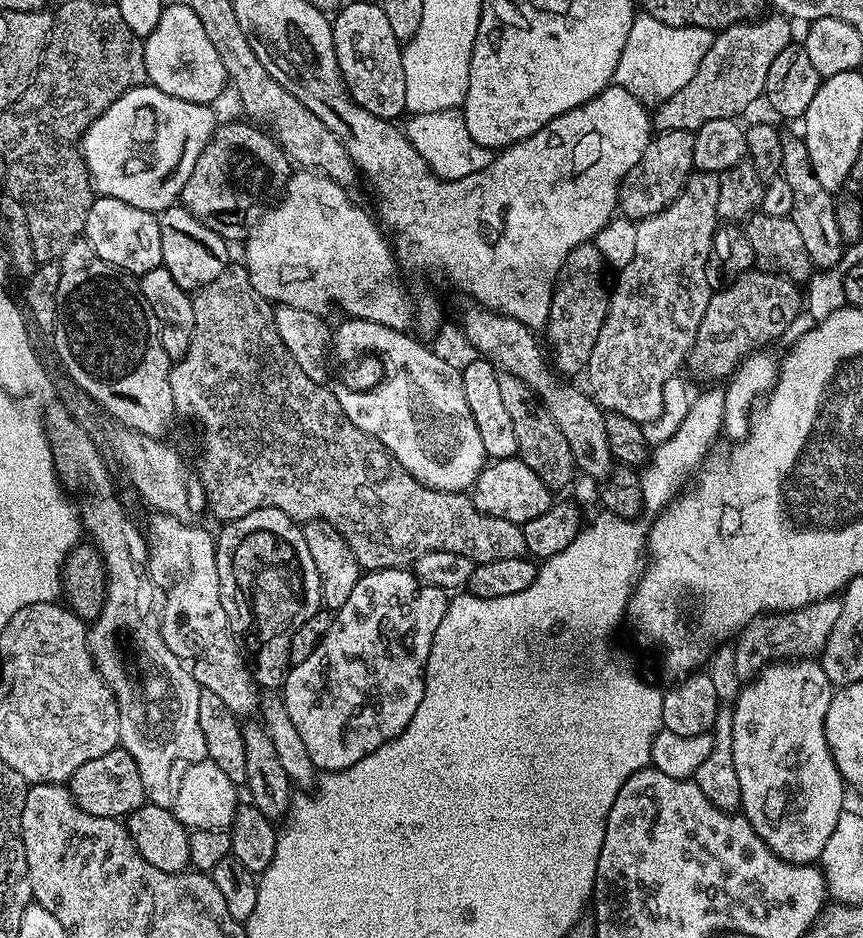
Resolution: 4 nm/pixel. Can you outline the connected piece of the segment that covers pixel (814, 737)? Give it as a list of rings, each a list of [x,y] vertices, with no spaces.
[[[797,658],[791,662],[773,662],[767,665],[755,680],[743,685],[740,696],[737,697],[732,708],[734,767],[738,770],[738,783],[741,787],[742,814],[750,822],[750,826],[756,831],[758,838],[762,838],[762,842],[766,842],[766,846],[770,846],[770,850],[774,854],[778,854],[778,858],[791,864],[815,865],[819,861],[822,850],[826,850],[826,842],[830,838],[830,834],[834,834],[834,826],[838,826],[841,812],[846,808],[846,804],[844,804],[846,785],[844,779],[840,777],[839,770],[836,769],[832,751],[826,742],[826,730],[824,729],[826,710],[832,701],[833,691],[834,685],[828,681],[823,666],[815,659]]]

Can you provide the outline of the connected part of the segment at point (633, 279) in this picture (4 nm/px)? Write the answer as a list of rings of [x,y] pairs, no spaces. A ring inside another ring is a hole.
[[[715,172],[689,175],[675,202],[636,224],[634,256],[626,267],[619,269],[616,285],[613,288],[611,285],[608,309],[586,367],[587,391],[605,413],[617,412],[641,426],[648,426],[651,420],[659,421],[665,415],[664,396],[668,382],[680,367],[685,367],[702,314],[706,314],[713,293],[706,280],[706,264],[718,227],[719,185],[720,178]]]

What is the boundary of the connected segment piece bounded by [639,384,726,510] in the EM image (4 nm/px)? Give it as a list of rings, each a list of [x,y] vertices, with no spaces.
[[[716,384],[691,401],[690,408],[674,434],[661,441],[661,445],[651,451],[648,465],[641,471],[640,497],[643,507],[656,508],[655,510],[667,507],[678,494],[680,476],[688,476],[692,472],[697,473],[705,463],[709,455],[709,448],[716,436],[719,437],[723,429],[725,410],[726,386]]]

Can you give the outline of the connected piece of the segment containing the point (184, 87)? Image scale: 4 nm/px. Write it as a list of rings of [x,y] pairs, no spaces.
[[[187,2],[169,3],[158,18],[158,26],[150,35],[143,37],[146,58],[147,83],[152,87],[195,104],[215,105],[215,100],[226,89],[228,75],[214,50],[214,42],[206,35],[206,30]]]

